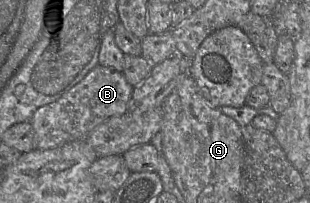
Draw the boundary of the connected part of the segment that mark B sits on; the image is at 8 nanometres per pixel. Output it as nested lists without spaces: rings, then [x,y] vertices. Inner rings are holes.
[[[97,64],[58,100],[35,111],[30,120],[34,131],[34,149],[54,149],[68,142],[86,139],[99,124],[128,112],[133,88],[122,72]]]

